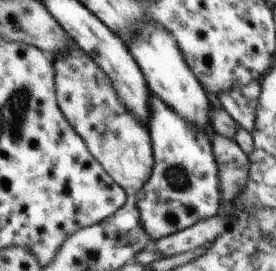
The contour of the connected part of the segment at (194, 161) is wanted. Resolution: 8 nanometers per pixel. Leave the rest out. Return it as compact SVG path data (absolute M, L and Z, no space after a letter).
M153 93L149 99L149 107L151 107L151 115L147 121L147 129L153 147L153 173L151 173L149 181L143 185L143 189L139 191L137 203L141 227L154 241L215 216L219 211L219 205L221 205L221 187L219 187L218 163L212 150L210 136L201 133L195 125L187 123L183 117L177 115L169 105L163 103Z

